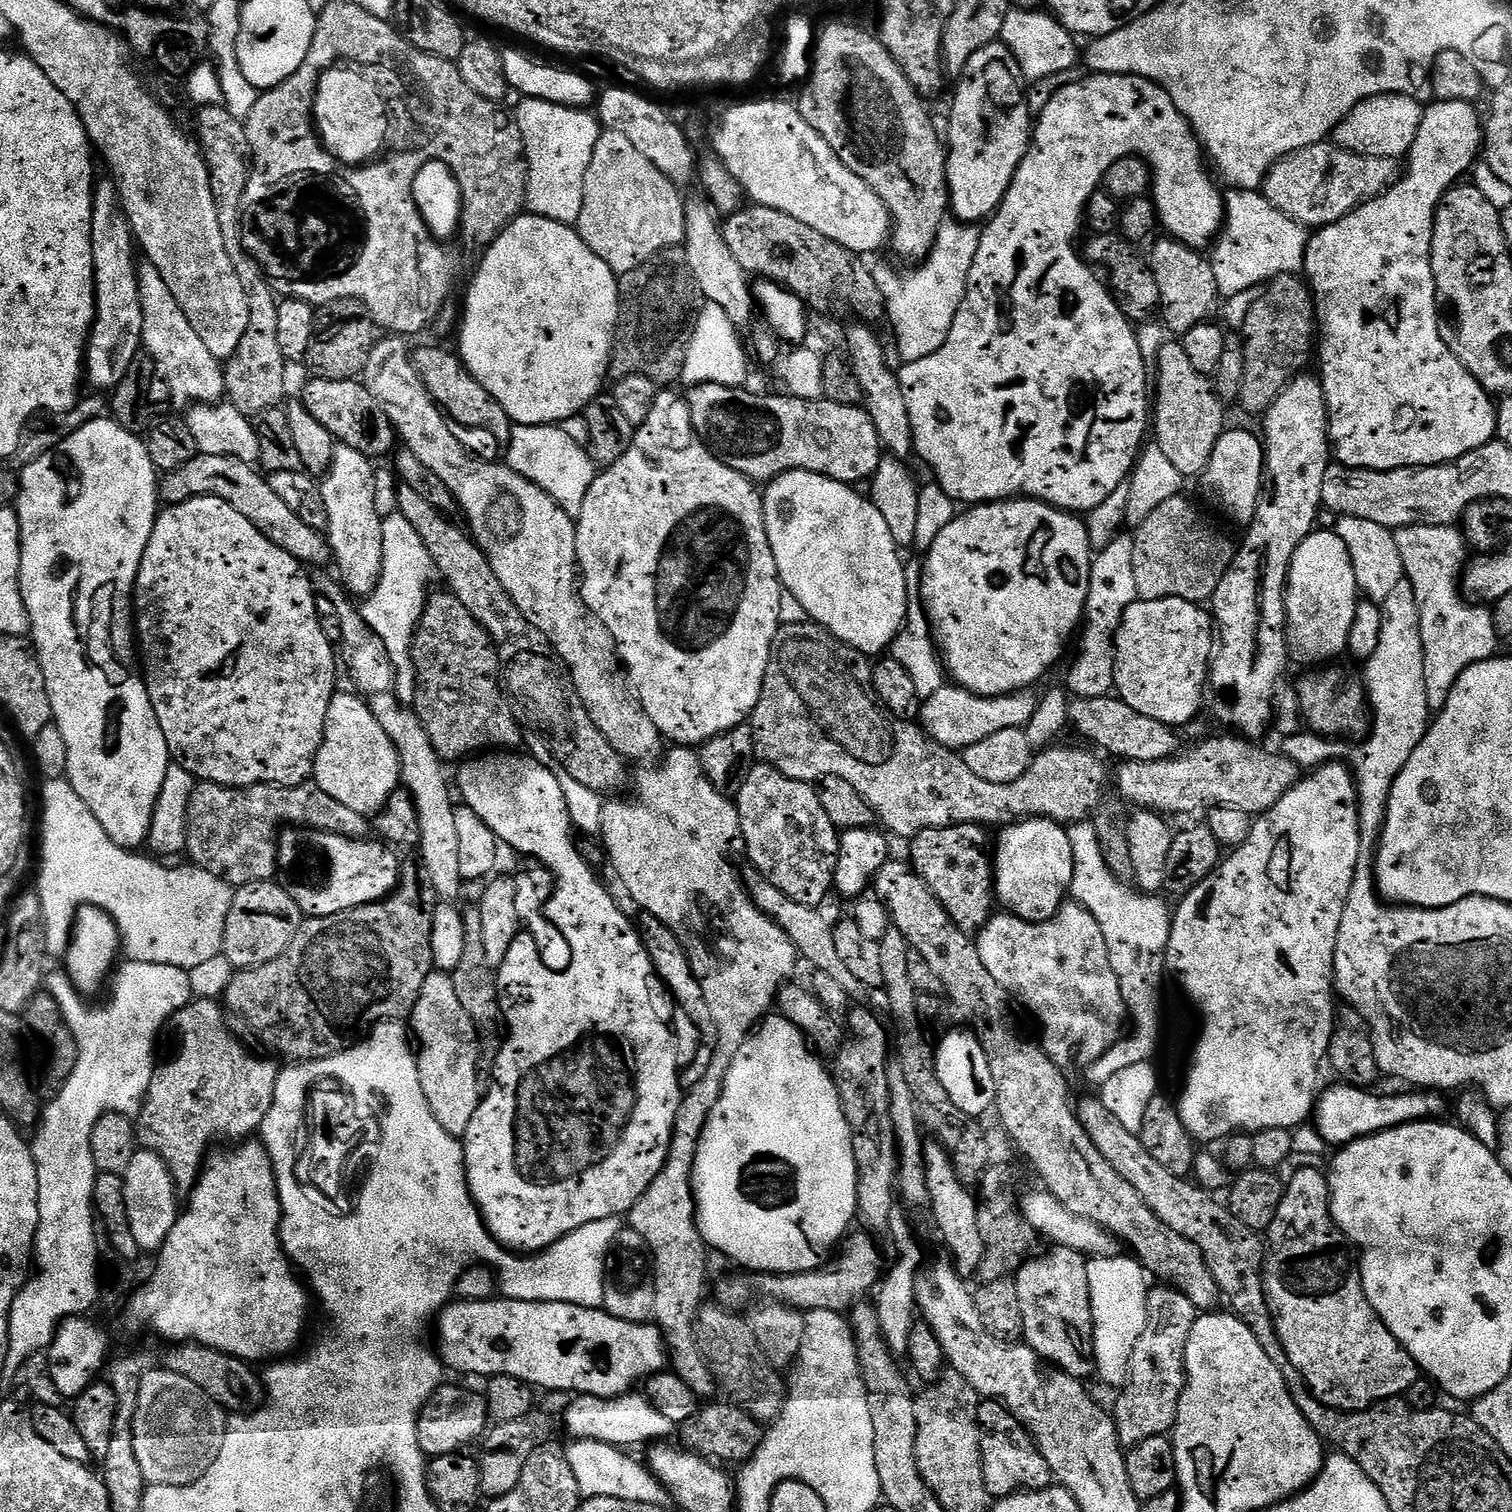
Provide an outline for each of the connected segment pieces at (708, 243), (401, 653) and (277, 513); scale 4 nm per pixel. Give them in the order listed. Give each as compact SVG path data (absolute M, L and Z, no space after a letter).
M689 203L684 213L682 247L686 262L690 262L690 274L694 274L694 282L700 289L701 297L709 304L722 306L722 310L726 310L726 318L730 318L730 322L734 322L737 329L744 330L754 320L754 292L750 287L749 277L742 270L742 266L738 266L738 258L734 258L734 254L730 254L730 246L726 246L718 220L716 224L717 217L710 211L709 205L704 204Z
M393 512L389 517L386 516L381 524L383 526L382 574L379 586L363 599L360 609L367 626L382 640L397 677L400 674L400 667L412 662L412 642L430 595L428 586L434 565L425 544L404 515Z
M193 456L190 462L186 462L178 470L167 473L159 481L158 496L165 505L181 504L187 500L193 500L199 496L217 496L222 498L230 506L234 506L234 510L246 518L260 531L263 536L270 542L274 542L282 550L286 550L286 554L290 554L295 560L303 562L305 565L324 564L332 560L332 547L328 545L327 535L323 531L306 526L306 522L302 522L302 518L298 518L298 514L294 514L286 502L282 502L282 498L278 498L278 494L274 494L274 490L270 490L267 479L256 473L257 469L253 465L242 462L238 458L230 458L229 456Z

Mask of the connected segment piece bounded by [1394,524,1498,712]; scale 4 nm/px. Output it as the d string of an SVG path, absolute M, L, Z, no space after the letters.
M1415 524L1397 529L1394 535L1420 614L1426 700L1430 710L1438 712L1461 674L1470 665L1491 659L1497 653L1496 623L1489 607L1471 605L1459 592L1459 579L1468 562L1468 547L1457 527Z

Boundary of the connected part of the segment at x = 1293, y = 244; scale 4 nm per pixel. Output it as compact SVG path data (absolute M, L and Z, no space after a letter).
M1229 191L1223 227L1232 229L1219 233L1211 249L1213 252L1210 252L1214 282L1218 282L1221 297L1252 292L1267 285L1276 276L1296 274L1303 269L1304 255L1310 239L1309 229L1282 214L1282 210L1270 206L1270 202L1259 191Z

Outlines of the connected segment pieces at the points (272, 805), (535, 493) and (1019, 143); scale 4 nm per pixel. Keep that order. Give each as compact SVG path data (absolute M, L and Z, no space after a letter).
M200 782L193 787L188 803L186 856L192 859L189 861L195 867L233 886L272 880L278 872L278 837L285 826L311 828L353 838L367 837L370 832L369 817L358 814L358 810L350 810L350 806L342 806L342 802L334 802L334 798L314 782L293 788L281 788L278 784L224 788L221 784Z
M400 338L377 339L366 369L366 383L370 394L374 396L386 418L390 418L390 422L395 426L397 437L404 444L403 447L412 452L414 458L418 458L418 462L422 462L422 466L426 466L426 470L446 486L446 490L456 500L456 508L464 511L463 523L472 541L484 553L498 582L502 582L506 594L510 594L514 606L518 606L520 613L547 638L551 651L568 667L572 674L574 690L602 738L619 756L623 756L625 761L637 760L640 764L646 763L647 760L655 761L662 752L662 737L654 722L650 722L643 708L631 695L620 696L622 661L614 638L608 633L604 623L589 613L583 600L574 598L574 585L578 580L575 519L568 516L566 510L562 510L562 506L558 506L558 502L554 502L554 498L546 494L546 490L522 478L522 474L509 468L507 463L491 464L488 460L475 460L474 457L468 456L467 450L460 445L459 438L452 433L453 425L449 417L432 399L420 380L418 370L412 365L410 348L404 344L407 343Z
M1002 42L988 44L978 50L978 54L974 54L974 58L966 62L964 71L959 73L960 85L957 86L956 97L952 100L948 136L946 132L947 189L951 215L965 224L987 221L995 213L1004 201L1004 195L1008 193L1008 187L1016 177L1018 166L1028 152L1034 120L1031 115L1028 117L1028 104L1024 101L1019 78L1021 79L1016 58Z

